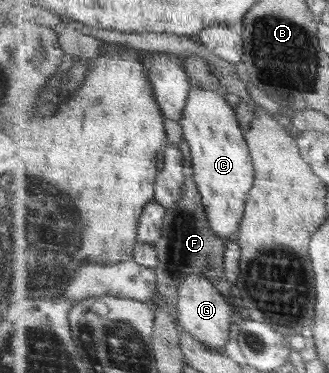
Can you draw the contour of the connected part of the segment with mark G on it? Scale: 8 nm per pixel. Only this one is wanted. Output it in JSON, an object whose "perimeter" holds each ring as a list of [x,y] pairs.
{"perimeter":[[[191,274],[179,290],[179,304],[175,309],[177,320],[194,338],[204,343],[209,349],[225,353],[227,344],[231,342],[231,326],[233,326],[233,310],[227,296],[217,284],[205,275]]]}

